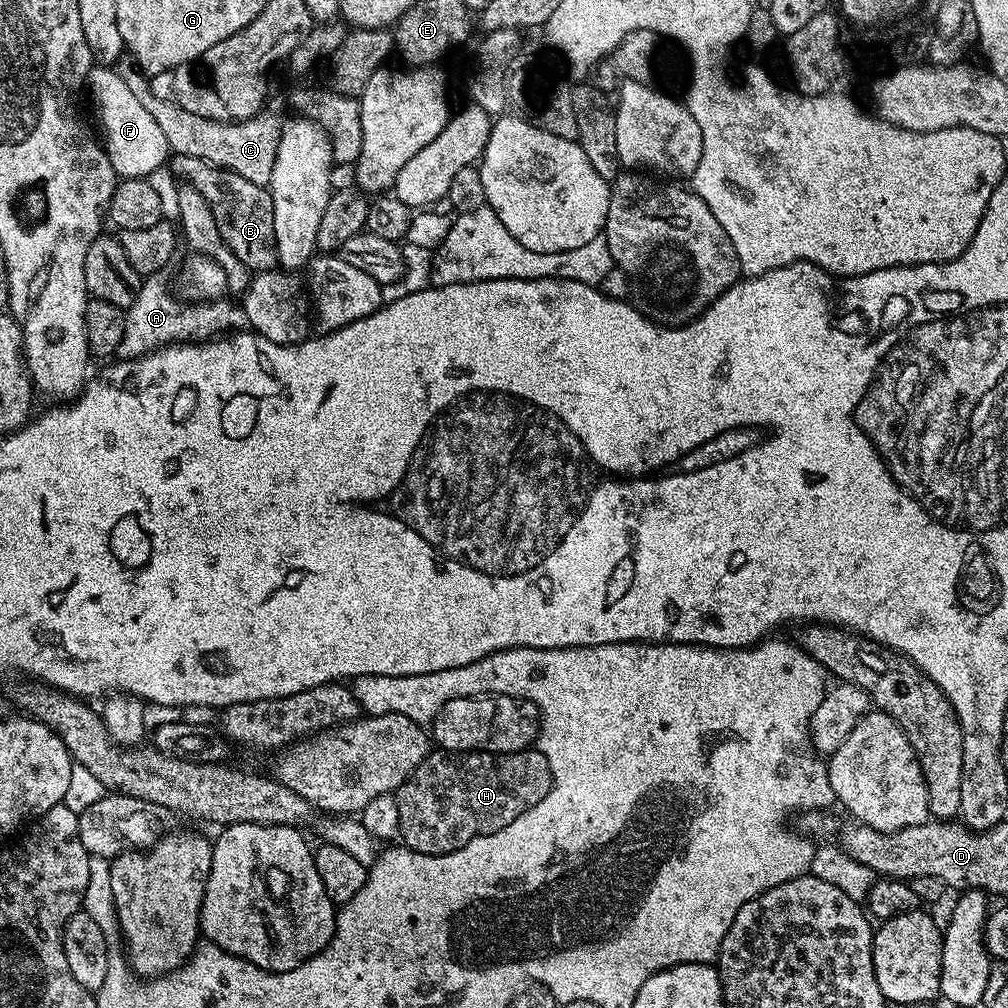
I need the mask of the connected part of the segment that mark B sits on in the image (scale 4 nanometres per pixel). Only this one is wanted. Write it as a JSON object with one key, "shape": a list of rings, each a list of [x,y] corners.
{"shape":[[[173,155],[172,173],[181,181],[192,184],[209,203],[218,232],[230,250],[253,273],[271,272],[277,267],[274,242],[274,202],[267,187],[254,185],[240,174],[207,164],[202,158]]]}

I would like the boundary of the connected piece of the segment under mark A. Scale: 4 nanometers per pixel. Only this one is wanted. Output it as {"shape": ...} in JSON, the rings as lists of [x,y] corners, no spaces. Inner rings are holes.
{"shape":[[[157,274],[143,279],[138,298],[125,311],[126,330],[116,351],[117,359],[134,360],[166,344],[193,340],[203,342],[223,334],[245,331],[249,327],[243,305],[227,300],[198,300],[196,304],[184,304],[170,292],[165,278],[165,275]]]}

